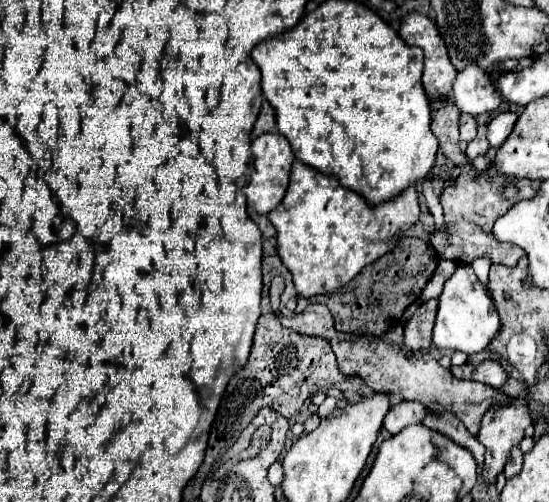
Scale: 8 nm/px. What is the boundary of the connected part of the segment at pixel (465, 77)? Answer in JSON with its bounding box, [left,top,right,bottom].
[453,67,501,115]

